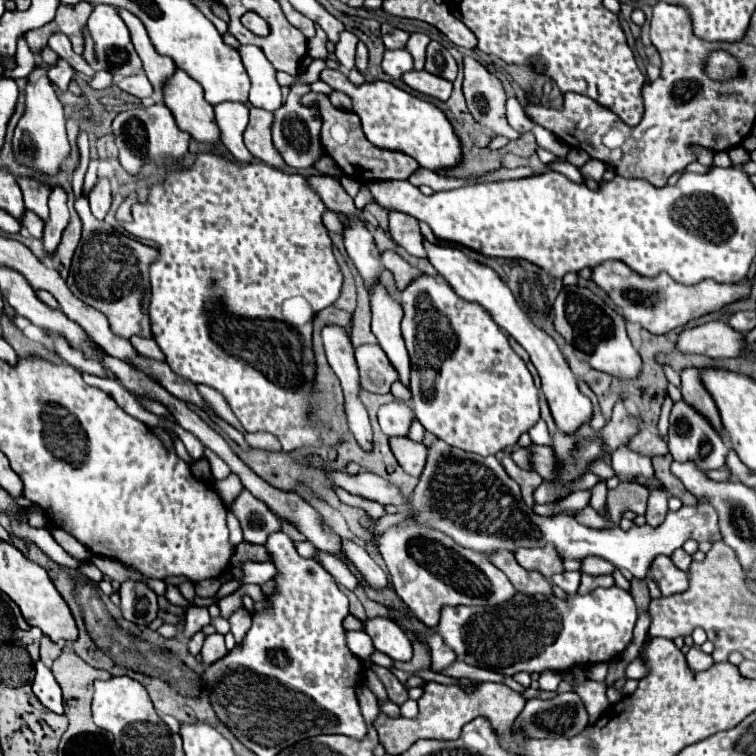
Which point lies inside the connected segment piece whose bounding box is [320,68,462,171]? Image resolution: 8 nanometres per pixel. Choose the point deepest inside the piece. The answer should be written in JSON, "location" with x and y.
{"location":[392,119]}

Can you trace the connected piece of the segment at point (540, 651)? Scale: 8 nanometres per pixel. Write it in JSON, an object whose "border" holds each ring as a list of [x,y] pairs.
{"border":[[[610,587],[610,589],[594,589],[588,595],[568,595],[566,601],[558,597],[530,597],[524,593],[516,593],[510,601],[500,607],[464,607],[464,605],[446,605],[440,609],[440,621],[436,625],[436,633],[444,639],[446,645],[454,649],[458,661],[468,665],[476,665],[482,669],[498,671],[504,675],[514,675],[518,671],[540,673],[544,669],[550,671],[568,671],[572,665],[580,663],[590,667],[600,661],[614,659],[624,651],[624,647],[632,639],[632,629],[636,623],[636,605],[632,595],[626,589]]]}

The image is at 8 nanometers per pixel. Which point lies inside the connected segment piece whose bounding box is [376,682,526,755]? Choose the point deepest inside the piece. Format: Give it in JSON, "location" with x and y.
{"location":[444,709]}

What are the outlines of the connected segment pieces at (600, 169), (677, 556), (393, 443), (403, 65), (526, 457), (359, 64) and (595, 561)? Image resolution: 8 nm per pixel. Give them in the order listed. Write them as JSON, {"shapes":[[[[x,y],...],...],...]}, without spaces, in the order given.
{"shapes":[[[[590,159],[584,167],[580,167],[582,177],[590,177],[590,179],[594,179],[594,181],[600,181],[604,171],[606,171],[606,165],[604,165],[602,161],[596,161],[596,159]]],[[[676,549],[670,559],[672,559],[674,565],[676,565],[678,569],[682,569],[682,571],[688,571],[688,567],[690,567],[690,563],[692,563],[692,557],[690,557],[684,549]]],[[[390,437],[390,449],[408,475],[420,477],[426,463],[426,445],[414,443],[408,437]]],[[[396,49],[396,51],[386,51],[384,53],[384,61],[382,61],[382,69],[386,75],[390,75],[392,79],[402,79],[404,73],[412,71],[412,57],[406,49]]],[[[516,449],[512,455],[510,455],[512,459],[514,459],[514,463],[518,465],[518,467],[522,467],[522,469],[532,469],[532,463],[530,463],[530,449]]],[[[360,41],[360,43],[358,43],[358,51],[356,51],[356,69],[358,69],[360,73],[364,73],[364,71],[366,71],[366,65],[368,65],[368,49],[366,49],[366,45]]],[[[598,557],[582,559],[580,573],[586,573],[586,575],[606,575],[606,573],[612,573],[612,571],[614,571],[614,565],[610,565],[608,561],[602,561]]]]}

